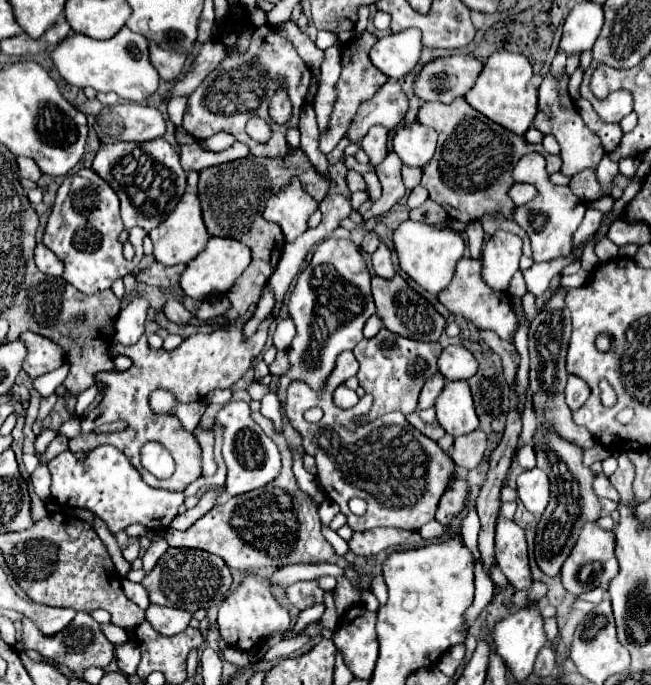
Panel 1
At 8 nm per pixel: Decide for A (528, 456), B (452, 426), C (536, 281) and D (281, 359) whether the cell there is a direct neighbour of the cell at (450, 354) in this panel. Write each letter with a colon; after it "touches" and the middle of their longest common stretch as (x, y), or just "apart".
A: apart
B: touches (457, 380)
C: apart
D: apart

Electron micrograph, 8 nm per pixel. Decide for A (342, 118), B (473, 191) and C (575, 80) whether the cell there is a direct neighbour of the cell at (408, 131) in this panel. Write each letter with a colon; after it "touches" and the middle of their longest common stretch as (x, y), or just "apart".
A: apart
B: touches (436, 141)
C: apart

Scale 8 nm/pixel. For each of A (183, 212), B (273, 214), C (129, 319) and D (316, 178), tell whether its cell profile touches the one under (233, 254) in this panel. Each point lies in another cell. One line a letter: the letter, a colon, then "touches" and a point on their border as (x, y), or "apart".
A: touches (200, 251)
B: apart
C: apart
D: touches (244, 244)

